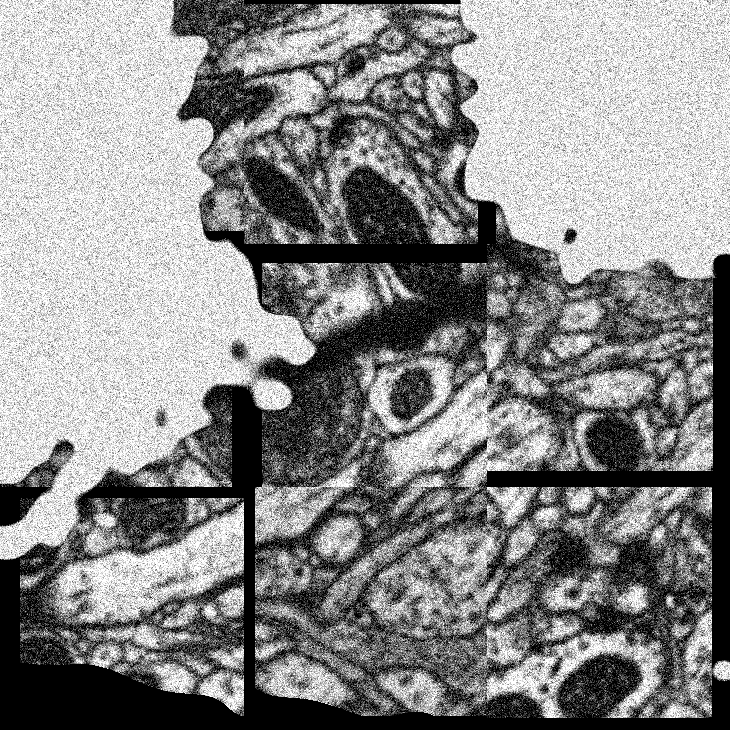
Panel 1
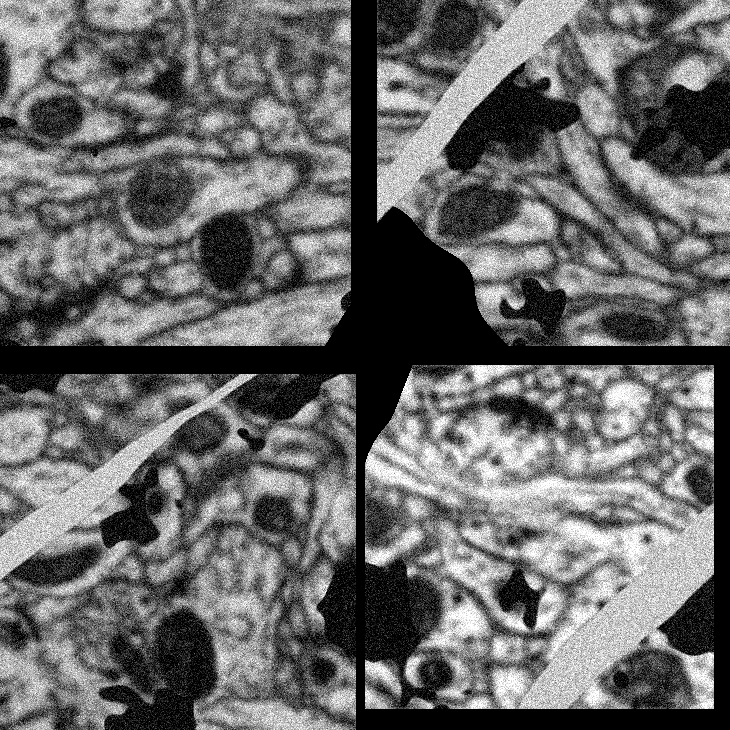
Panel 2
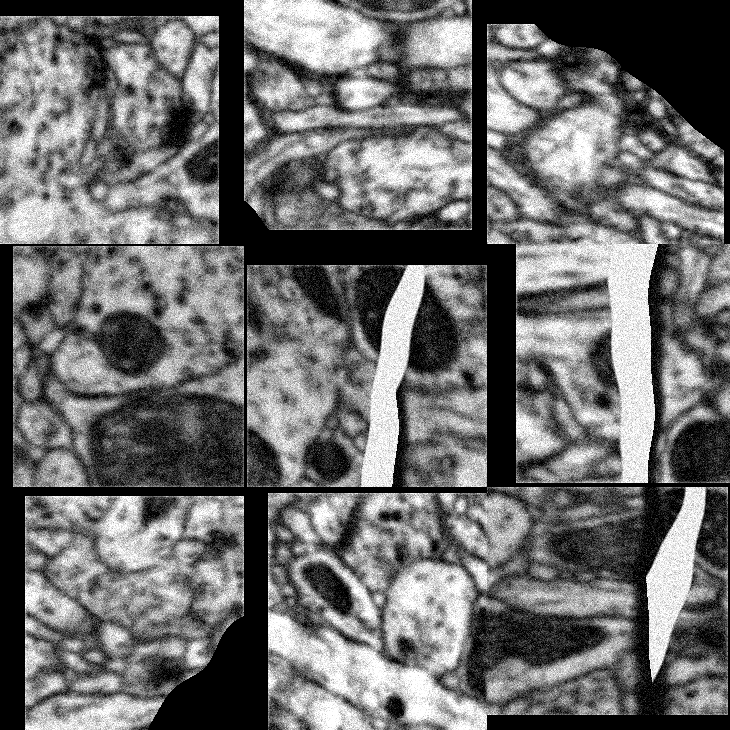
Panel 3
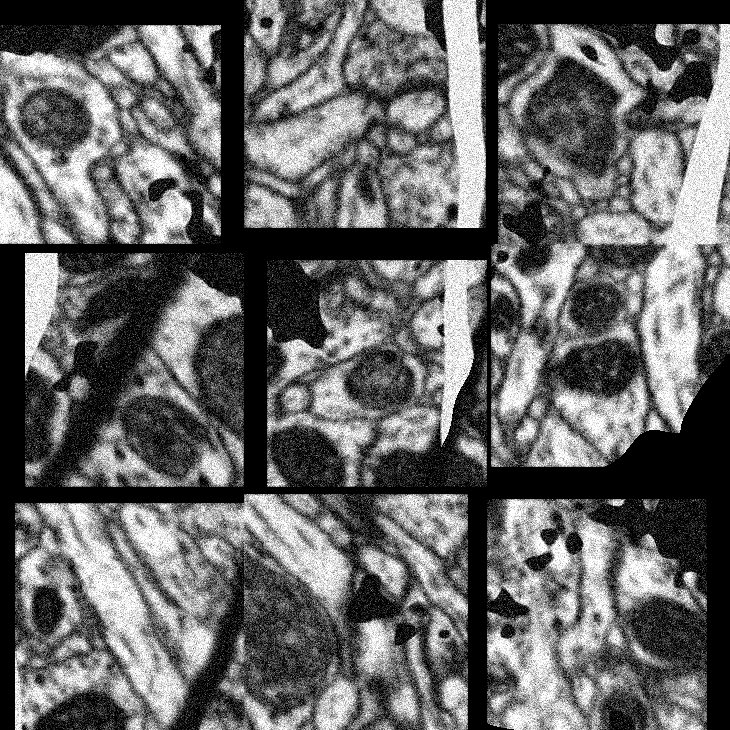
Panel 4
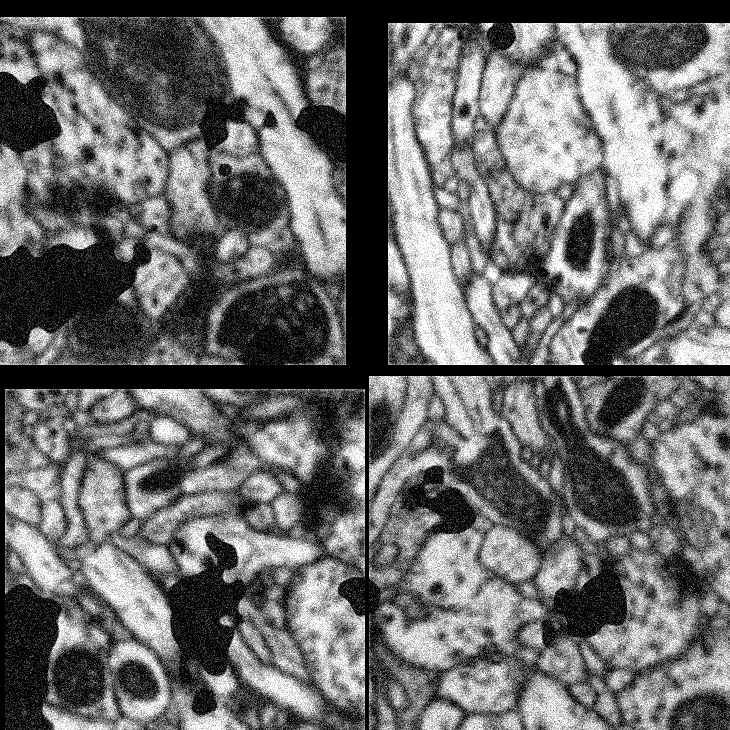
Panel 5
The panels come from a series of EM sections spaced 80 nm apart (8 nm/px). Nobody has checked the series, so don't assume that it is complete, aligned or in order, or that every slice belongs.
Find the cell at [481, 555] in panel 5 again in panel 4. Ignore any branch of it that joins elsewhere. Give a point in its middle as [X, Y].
[615, 239]

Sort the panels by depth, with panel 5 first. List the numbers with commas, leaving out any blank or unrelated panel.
5, 1, 3, 4, 2

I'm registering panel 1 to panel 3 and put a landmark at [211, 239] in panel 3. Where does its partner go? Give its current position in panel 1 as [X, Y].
[232, 198]

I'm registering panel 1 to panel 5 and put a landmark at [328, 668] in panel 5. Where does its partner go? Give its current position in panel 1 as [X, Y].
[415, 566]

